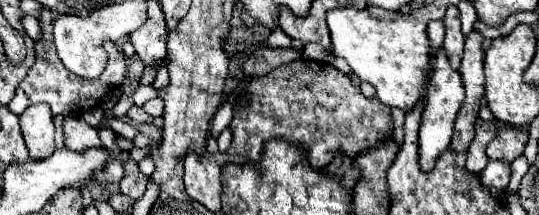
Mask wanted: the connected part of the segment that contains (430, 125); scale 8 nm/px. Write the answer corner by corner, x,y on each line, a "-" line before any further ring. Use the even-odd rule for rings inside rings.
440,49
436,53
436,67
434,67
432,79
428,83
426,105
422,109
420,131
418,131
418,157
420,157
420,169
424,173
432,171
436,159
448,149
450,137
452,137
452,131
454,131
454,119
456,119
456,113
460,111
462,101
464,101
464,87
462,87
460,73
450,67
448,57
444,55
444,49

